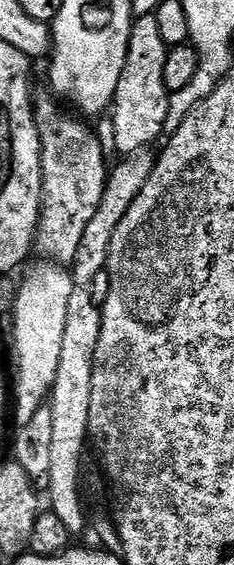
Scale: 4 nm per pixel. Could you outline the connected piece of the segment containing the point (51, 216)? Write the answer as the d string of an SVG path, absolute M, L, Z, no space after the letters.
M36 95L33 100L35 121L41 138L41 170L43 171L43 207L39 210L39 228L35 231L34 251L36 253L43 251L44 261L70 266L77 258L77 246L81 246L85 226L89 226L93 214L97 214L97 206L101 206L101 194L105 194L109 163L107 164L107 156L103 153L103 144L99 141L98 134L89 125L82 124L87 122L74 115L67 116L68 109L54 95L46 95Z

